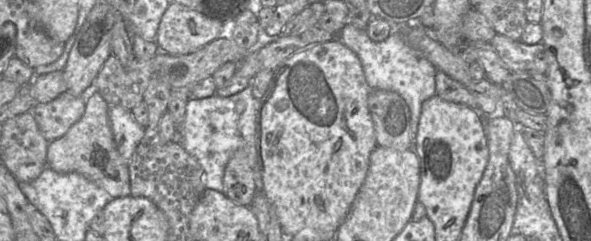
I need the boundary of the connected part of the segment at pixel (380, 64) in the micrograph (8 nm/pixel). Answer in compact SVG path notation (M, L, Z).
M346 23L337 38L351 49L359 58L366 82L371 90L381 89L398 93L407 103L411 112L411 127L413 133L413 146L417 132L422 104L427 99L436 95L435 75L438 69L418 50L410 47L399 32L393 31L388 38L381 42L375 42L369 38L365 30L360 30L350 23Z

